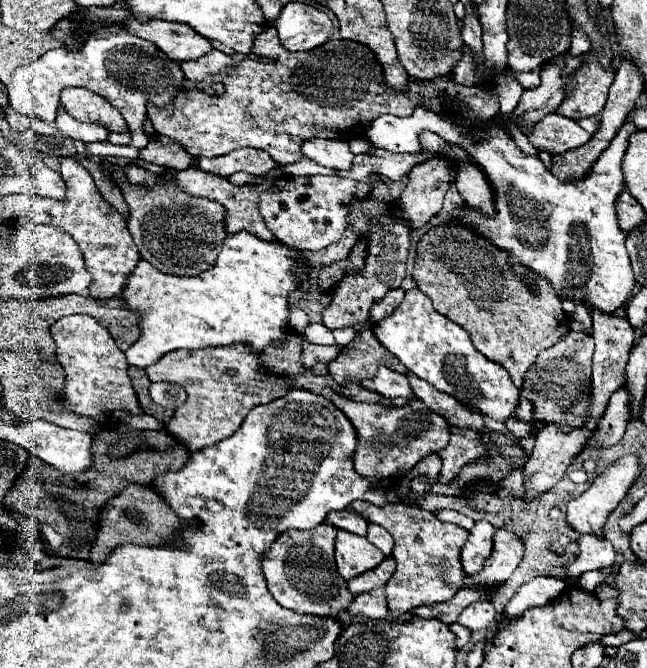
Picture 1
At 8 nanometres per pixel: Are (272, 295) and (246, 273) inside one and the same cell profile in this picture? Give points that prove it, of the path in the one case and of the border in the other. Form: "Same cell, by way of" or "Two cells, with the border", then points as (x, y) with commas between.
Same cell, by way of (272, 294)

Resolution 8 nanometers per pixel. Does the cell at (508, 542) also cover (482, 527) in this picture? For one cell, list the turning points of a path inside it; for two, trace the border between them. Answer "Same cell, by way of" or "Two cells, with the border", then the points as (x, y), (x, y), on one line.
Two cells, with the border (467, 576), (477, 575), (484, 568), (486, 559), (492, 554), (496, 528)

